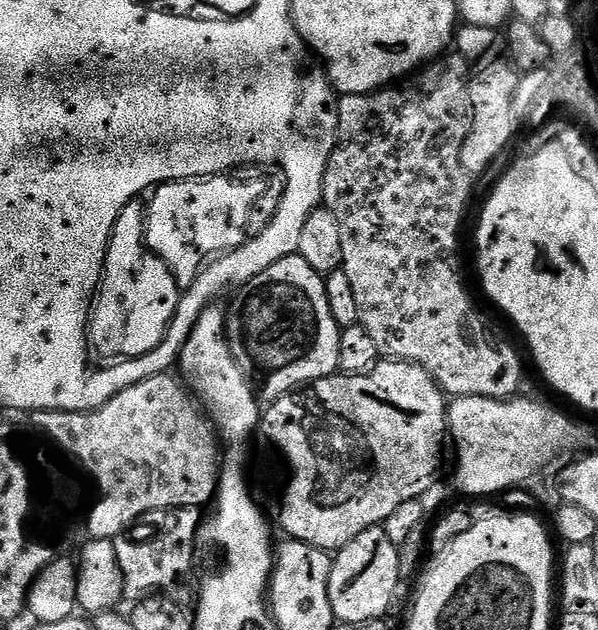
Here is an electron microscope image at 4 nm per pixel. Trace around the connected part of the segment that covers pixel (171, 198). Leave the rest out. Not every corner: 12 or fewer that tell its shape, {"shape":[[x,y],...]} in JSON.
{"shape":[[237,176],[162,182],[145,245],[181,292],[246,245],[261,194]]}

